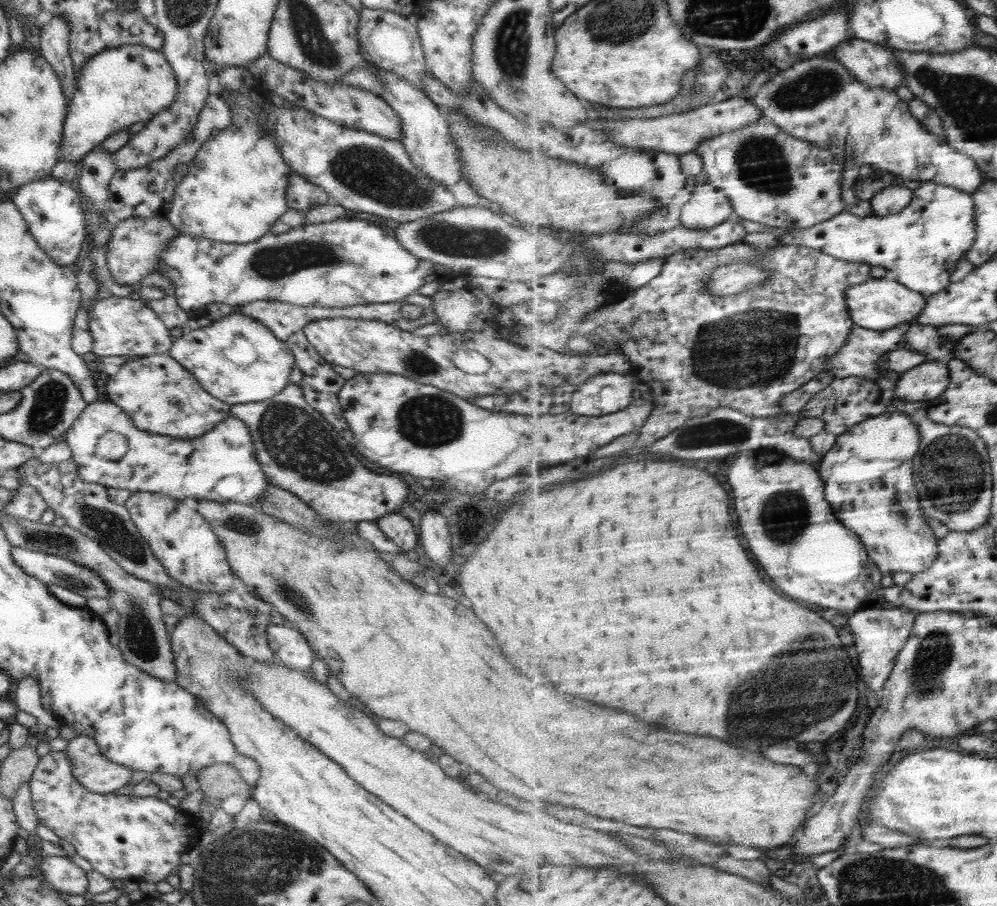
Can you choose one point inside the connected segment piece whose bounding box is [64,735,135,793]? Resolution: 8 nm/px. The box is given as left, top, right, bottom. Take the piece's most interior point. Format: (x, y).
(94, 770)

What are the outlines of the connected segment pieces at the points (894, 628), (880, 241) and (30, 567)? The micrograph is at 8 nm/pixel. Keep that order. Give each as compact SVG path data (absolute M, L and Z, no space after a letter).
M908 608L864 610L854 616L854 650L861 662L862 676L868 687L875 691L883 691L890 674L893 673L898 657L904 647L912 641L915 632L918 612Z
M920 181L920 188L915 191L914 201L908 208L898 214L890 216L860 217L848 210L838 214L834 218L822 222L822 224L808 229L794 229L792 232L782 234L780 239L788 245L809 246L844 260L872 263L872 266L883 266L888 270L887 277L903 282L932 298L935 294L942 293L952 284L952 273L956 272L958 264L969 258L972 245L978 237L978 222L976 217L976 204L973 193L958 189L954 186L946 186L938 182Z
M14 546L10 554L18 567L46 586L50 583L62 586L87 599L110 599L110 587L102 575L84 565L53 554Z

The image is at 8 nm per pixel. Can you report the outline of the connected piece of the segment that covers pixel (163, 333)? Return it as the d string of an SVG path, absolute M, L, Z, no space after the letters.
M114 296L98 299L88 316L90 334L93 338L93 352L98 356L150 356L169 354L173 340L170 329L158 315L142 300Z

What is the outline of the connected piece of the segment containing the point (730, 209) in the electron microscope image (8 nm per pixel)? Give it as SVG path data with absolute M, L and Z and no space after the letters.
M704 183L696 188L694 199L683 208L682 226L712 229L735 217L735 206L722 189Z

